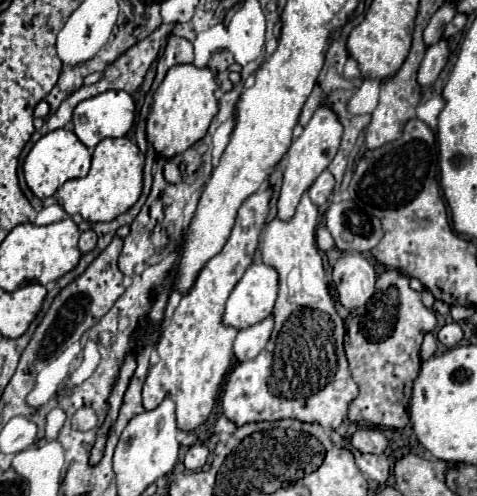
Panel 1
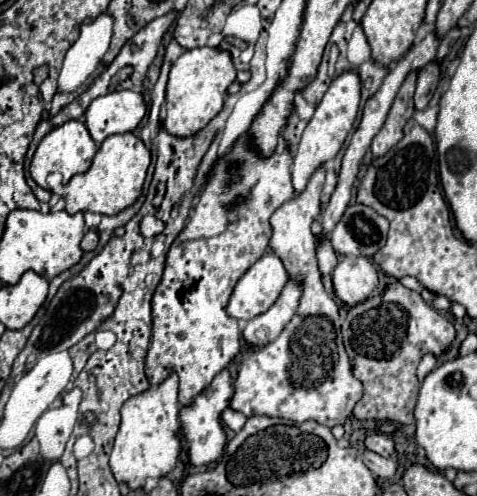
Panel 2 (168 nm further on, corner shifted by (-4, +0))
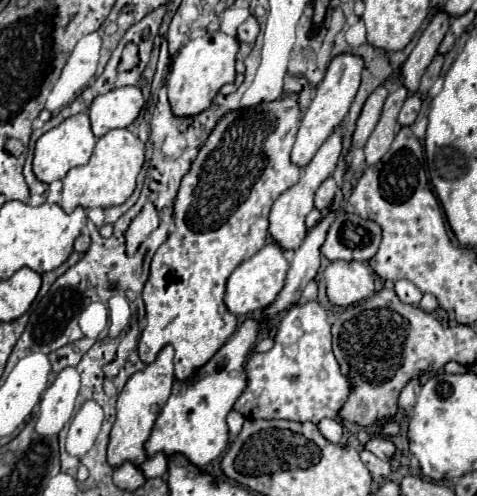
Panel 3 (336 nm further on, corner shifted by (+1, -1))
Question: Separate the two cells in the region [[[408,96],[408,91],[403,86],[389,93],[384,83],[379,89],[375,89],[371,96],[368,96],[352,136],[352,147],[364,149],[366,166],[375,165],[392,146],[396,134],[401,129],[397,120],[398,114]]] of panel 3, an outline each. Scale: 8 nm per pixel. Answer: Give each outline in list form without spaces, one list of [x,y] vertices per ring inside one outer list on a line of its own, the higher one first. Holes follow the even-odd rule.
[[[383,83],[379,89],[375,89],[375,92],[371,93],[371,96],[368,96],[352,136],[353,148],[363,147],[368,141],[368,137],[370,137],[380,119],[380,112],[387,95],[389,95],[389,91]]]
[[[403,86],[386,96],[380,119],[363,145],[366,166],[375,165],[392,146],[396,134],[401,129],[397,120],[398,114],[408,96],[408,91]]]

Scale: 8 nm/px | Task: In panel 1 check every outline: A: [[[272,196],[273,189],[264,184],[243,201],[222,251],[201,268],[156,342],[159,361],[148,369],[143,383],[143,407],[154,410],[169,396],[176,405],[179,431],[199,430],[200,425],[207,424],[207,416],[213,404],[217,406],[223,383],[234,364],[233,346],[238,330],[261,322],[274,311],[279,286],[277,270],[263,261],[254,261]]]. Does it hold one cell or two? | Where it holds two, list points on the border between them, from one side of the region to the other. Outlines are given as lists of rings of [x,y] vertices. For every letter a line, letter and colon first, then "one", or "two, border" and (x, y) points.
A: two, border (253, 260), (228, 294), (221, 316), (221, 320), (226, 325), (233, 327), (237, 331)

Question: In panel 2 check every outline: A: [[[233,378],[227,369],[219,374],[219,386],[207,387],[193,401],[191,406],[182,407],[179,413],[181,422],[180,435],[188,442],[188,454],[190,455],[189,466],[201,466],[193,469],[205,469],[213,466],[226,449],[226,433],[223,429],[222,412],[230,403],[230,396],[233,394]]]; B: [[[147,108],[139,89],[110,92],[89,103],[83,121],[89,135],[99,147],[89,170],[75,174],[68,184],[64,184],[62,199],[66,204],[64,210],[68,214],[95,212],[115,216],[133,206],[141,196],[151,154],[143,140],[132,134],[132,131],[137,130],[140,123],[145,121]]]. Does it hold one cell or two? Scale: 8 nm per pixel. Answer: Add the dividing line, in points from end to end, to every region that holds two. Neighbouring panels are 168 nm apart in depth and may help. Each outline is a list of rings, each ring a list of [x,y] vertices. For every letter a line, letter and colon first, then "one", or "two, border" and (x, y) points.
A: one
B: two, border (131, 132), (112, 133), (99, 146)

